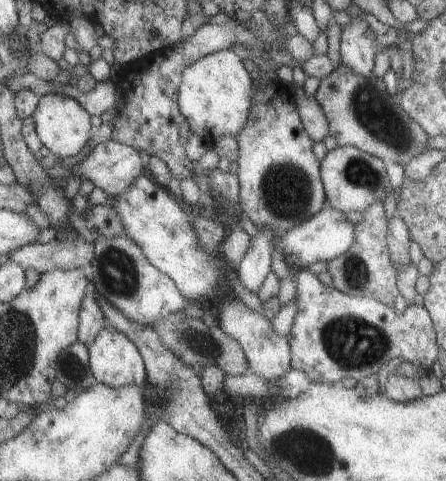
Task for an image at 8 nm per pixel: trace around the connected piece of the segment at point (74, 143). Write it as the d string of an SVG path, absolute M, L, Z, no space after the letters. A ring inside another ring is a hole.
M48 93L38 97L33 116L35 118L35 133L41 145L59 159L71 157L84 149L83 145L89 139L89 129L93 129L89 125L91 117L87 115L87 111L81 104L77 103L76 99L69 99L66 95L58 93Z

